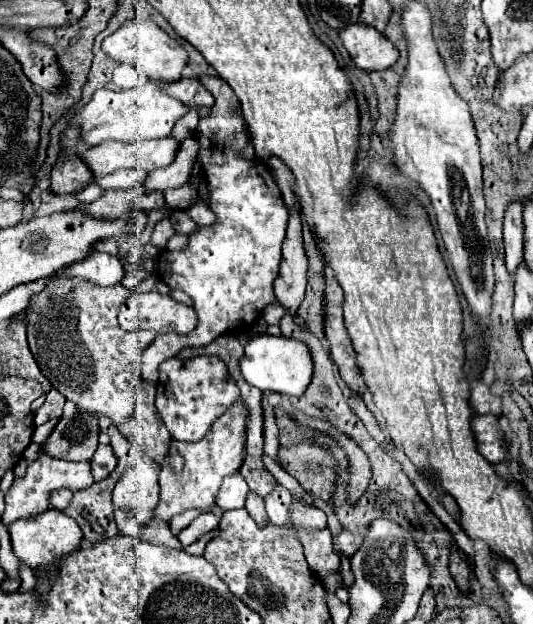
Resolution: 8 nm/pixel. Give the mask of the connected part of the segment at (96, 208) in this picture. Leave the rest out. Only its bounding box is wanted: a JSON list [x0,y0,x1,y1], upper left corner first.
[79,186,165,220]

